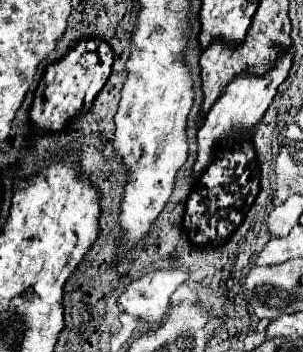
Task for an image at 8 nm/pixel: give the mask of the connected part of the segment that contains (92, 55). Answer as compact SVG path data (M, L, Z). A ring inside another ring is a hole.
M89 36L77 40L61 60L47 66L45 76L35 92L35 102L31 108L31 124L43 132L55 132L67 126L67 122L75 114L91 106L91 100L95 100L99 88L103 88L107 76L111 74L111 64L113 64L113 52L103 38Z

